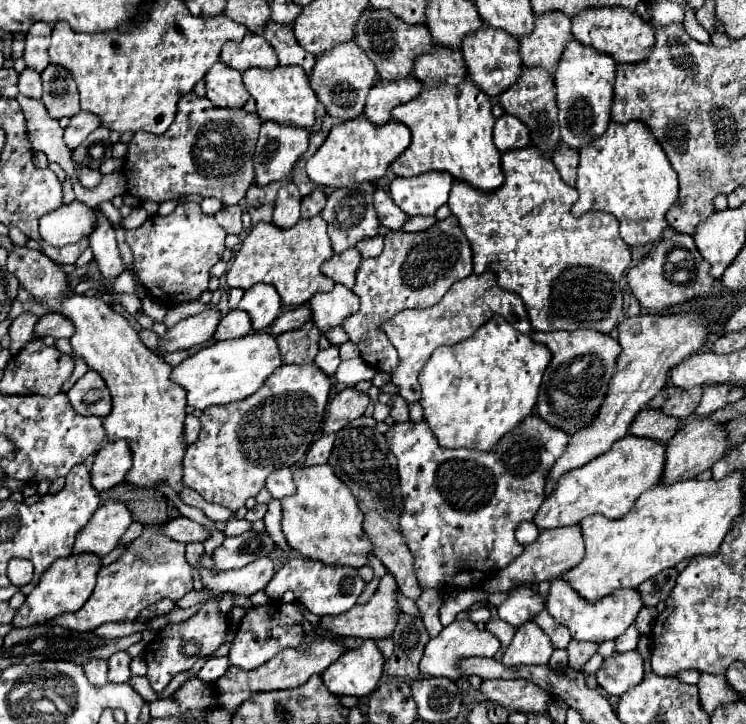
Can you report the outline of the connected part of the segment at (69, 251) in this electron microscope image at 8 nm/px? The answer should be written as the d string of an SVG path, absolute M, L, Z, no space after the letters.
M80 240L76 244L70 244L70 246L62 246L62 248L56 248L56 246L48 246L46 242L42 244L44 248L44 254L48 258L52 258L56 264L74 264L78 260L78 256L88 248L88 240Z

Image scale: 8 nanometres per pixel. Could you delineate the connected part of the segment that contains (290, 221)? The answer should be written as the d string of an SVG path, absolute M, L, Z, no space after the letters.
M294 182L286 184L276 198L276 206L274 206L274 220L272 224L276 224L278 228L292 228L296 226L296 222L300 220L300 192L296 188Z

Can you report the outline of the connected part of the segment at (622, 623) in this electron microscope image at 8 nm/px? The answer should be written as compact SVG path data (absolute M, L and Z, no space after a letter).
M564 580L552 582L548 604L546 604L546 610L570 630L574 640L588 640L596 644L614 640L620 634L624 634L624 630L634 622L640 608L642 604L640 604L640 596L636 596L636 590L620 590L608 596L608 600L602 600L600 604L588 604L586 600L580 600L580 596L576 596L576 592L572 592L572 588L564 584Z

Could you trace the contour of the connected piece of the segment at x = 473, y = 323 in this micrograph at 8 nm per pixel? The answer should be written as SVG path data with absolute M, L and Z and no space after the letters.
M484 272L482 276L468 276L468 280L460 280L440 304L434 304L432 308L424 310L404 310L398 312L388 324L384 324L384 332L388 334L394 348L398 348L400 364L396 372L392 372L392 384L398 388L398 394L408 402L414 404L420 400L420 384L418 384L418 372L424 368L428 358L438 346L454 346L466 338L470 338L488 318L494 314L504 316L506 322L510 322L518 332L530 334L530 324L526 316L526 308L520 300L520 296L512 292L504 292L496 284L494 272Z

